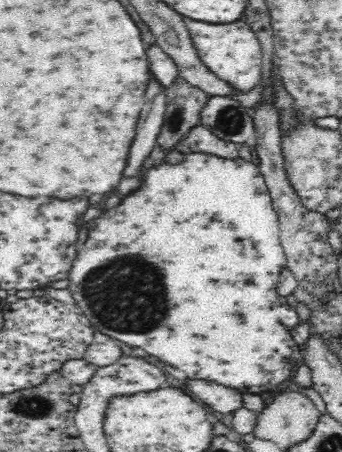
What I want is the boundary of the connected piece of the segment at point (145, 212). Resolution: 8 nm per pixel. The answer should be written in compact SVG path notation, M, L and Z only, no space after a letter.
M188 152L184 154L182 162L176 164L166 162L148 170L142 186L134 194L126 196L116 208L104 212L104 216L92 220L88 238L82 249L77 252L69 272L69 290L76 306L90 320L91 326L116 339L124 348L128 350L133 347L143 348L151 359L159 364L166 362L170 366L186 370L186 376L190 379L216 382L239 391L242 395L250 393L261 396L263 393L276 390L276 386L288 380L296 363L304 360L304 354L299 350L300 345L292 339L290 330L280 324L277 315L281 306L278 303L277 286L281 272L287 266L279 234L278 213L273 207L264 175L254 162L244 158L222 158L214 154Z

